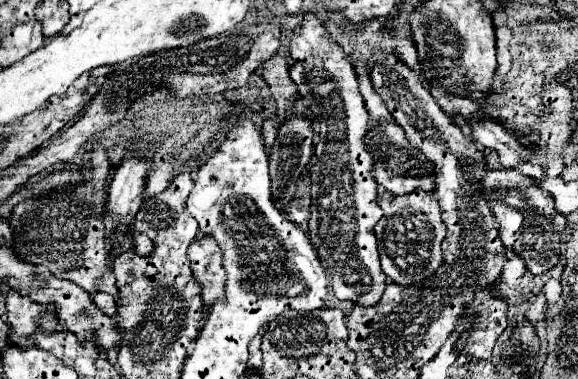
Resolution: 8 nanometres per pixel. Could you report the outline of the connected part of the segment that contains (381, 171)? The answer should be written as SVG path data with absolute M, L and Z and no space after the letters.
M369 121L369 129L365 135L365 149L371 153L373 161L373 179L387 191L393 191L395 195L403 195L413 189L433 191L433 167L429 167L429 161L421 151L413 153L413 145L405 139L405 133L395 121Z

